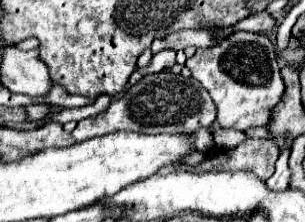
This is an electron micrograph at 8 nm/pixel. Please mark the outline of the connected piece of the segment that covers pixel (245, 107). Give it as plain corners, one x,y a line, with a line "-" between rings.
236,31
216,47
196,49
196,53
186,61
186,67
192,71
192,77
208,89
218,107
218,123
224,129
246,131
248,127
266,125
270,111
284,93
274,45
262,33

